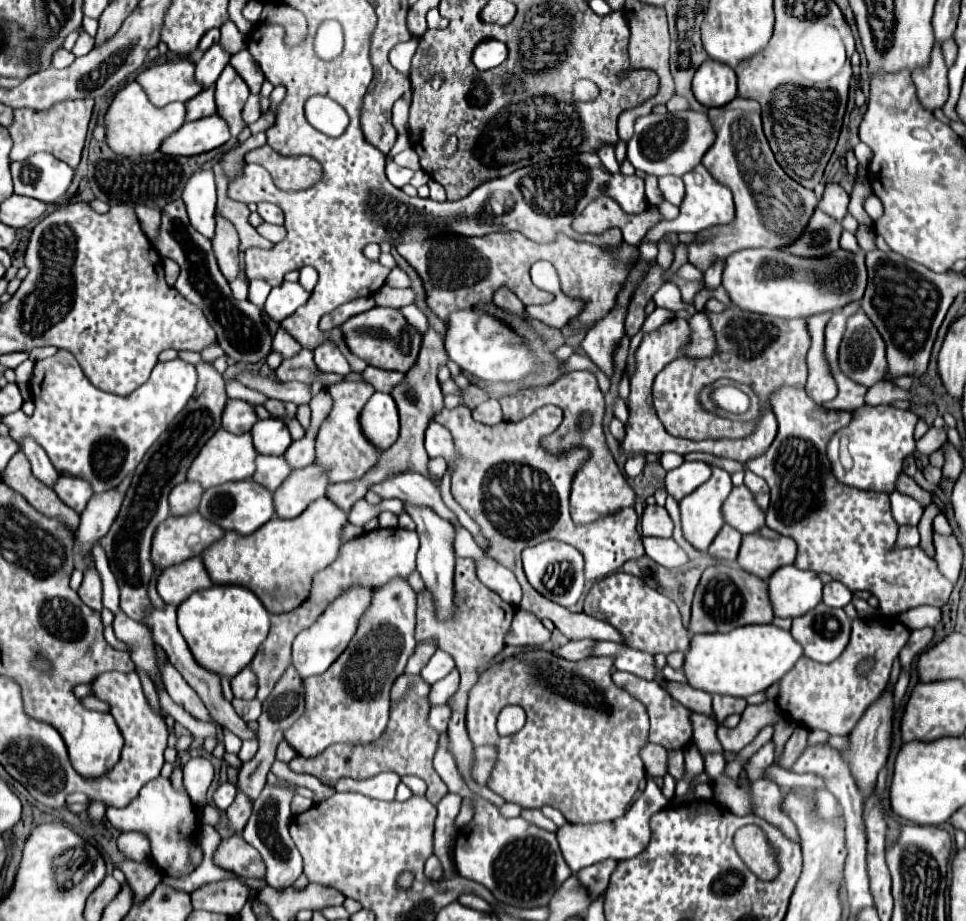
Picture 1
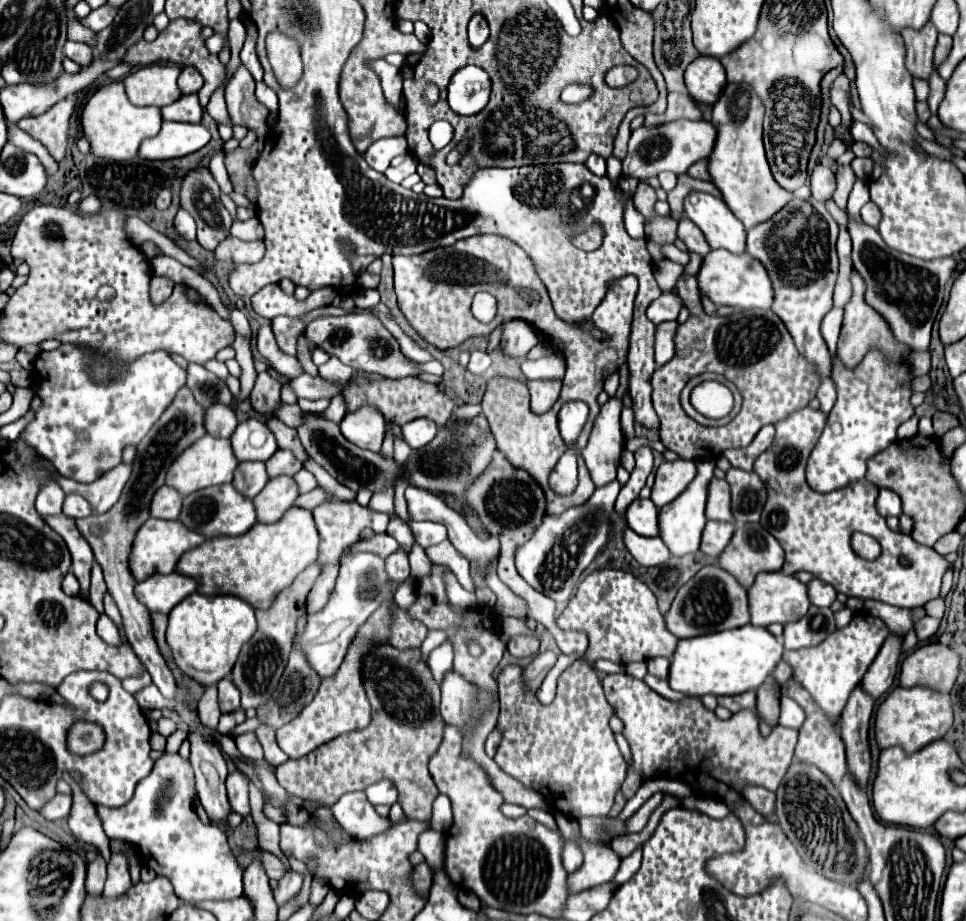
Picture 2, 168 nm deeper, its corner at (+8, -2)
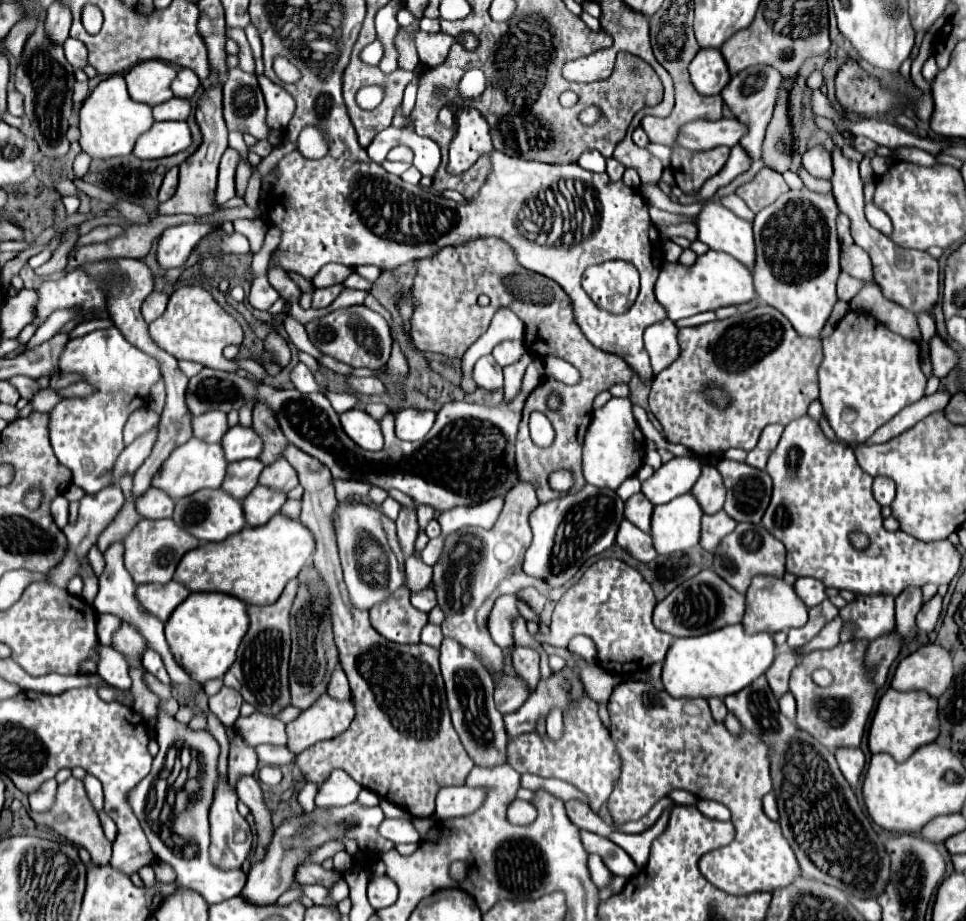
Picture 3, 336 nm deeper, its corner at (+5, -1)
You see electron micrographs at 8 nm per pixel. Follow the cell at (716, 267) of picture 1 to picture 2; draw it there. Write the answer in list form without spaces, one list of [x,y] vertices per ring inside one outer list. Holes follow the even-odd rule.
[[[688,218],[680,220],[680,224],[678,224],[678,238],[686,244],[688,252],[698,254],[700,258],[706,258],[706,254],[712,250],[708,240],[700,232],[700,228],[696,228],[696,224],[692,224]]]

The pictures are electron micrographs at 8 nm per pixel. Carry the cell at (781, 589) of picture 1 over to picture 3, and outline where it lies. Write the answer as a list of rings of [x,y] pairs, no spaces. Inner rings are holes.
[[[757,575],[753,577],[747,593],[747,607],[743,615],[743,629],[747,633],[779,633],[787,631],[791,627],[803,627],[807,623],[807,607],[805,603],[799,603],[793,585],[787,585],[783,579],[777,577],[767,577],[767,575]]]

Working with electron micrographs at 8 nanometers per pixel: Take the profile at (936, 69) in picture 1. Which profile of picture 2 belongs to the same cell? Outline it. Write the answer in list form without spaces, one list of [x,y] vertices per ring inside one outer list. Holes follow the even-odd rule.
[[[928,22],[920,32],[902,32],[904,44],[906,44],[906,68],[914,78],[930,80],[932,76],[932,56],[936,48],[938,32]]]

